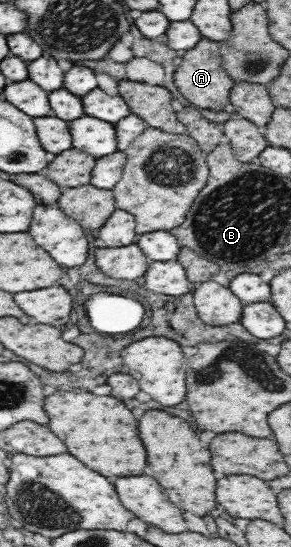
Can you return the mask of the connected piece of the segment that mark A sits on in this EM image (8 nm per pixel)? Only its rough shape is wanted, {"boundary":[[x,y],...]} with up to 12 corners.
{"boundary":[[198,41],[174,71],[181,95],[202,111],[230,103],[235,81],[220,42]]}

